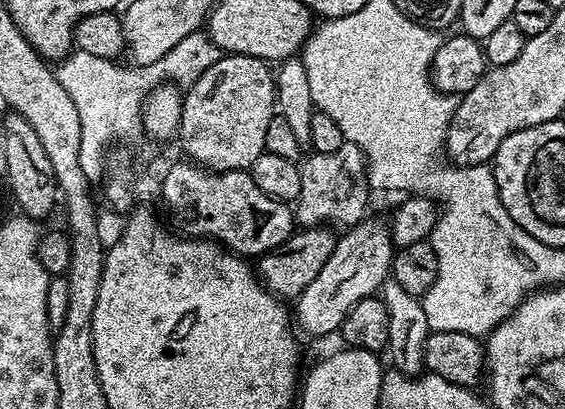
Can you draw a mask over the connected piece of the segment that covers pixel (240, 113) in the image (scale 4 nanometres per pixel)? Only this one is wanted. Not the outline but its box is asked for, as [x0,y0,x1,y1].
[177,54,276,170]

